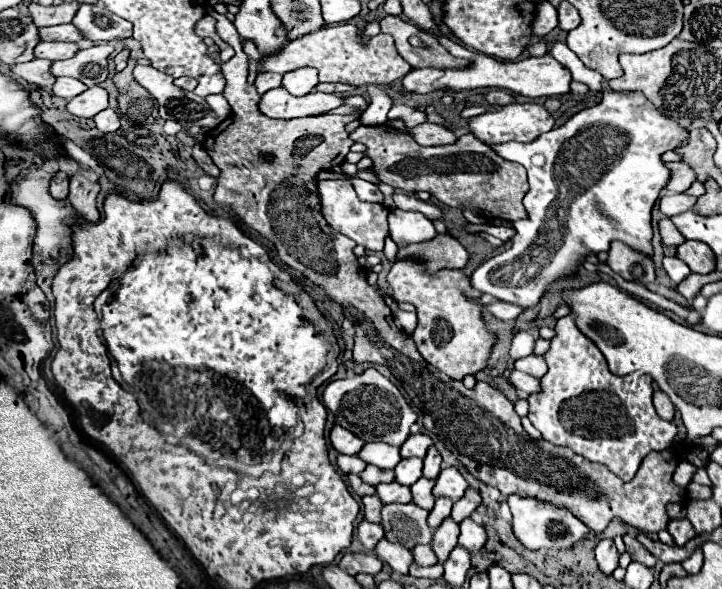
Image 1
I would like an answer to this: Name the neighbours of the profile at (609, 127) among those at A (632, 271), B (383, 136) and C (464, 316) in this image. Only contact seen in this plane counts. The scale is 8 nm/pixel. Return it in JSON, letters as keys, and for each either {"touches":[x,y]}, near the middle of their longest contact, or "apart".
{"A":{"touches":[628,246]},"B":{"touches":[527,181]},"C":{"touches":[473,286]}}

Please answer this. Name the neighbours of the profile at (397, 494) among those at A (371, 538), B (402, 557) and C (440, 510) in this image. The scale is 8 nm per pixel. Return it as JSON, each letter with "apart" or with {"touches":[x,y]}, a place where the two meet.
{"A":"apart","B":"apart","C":"apart"}

